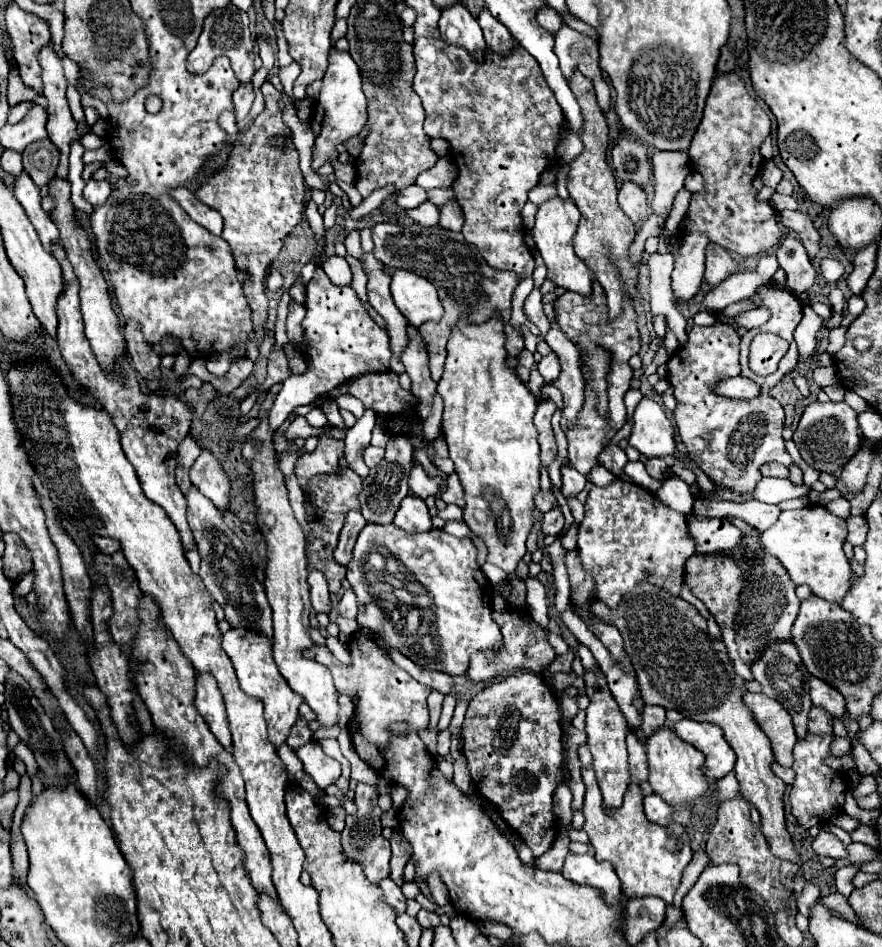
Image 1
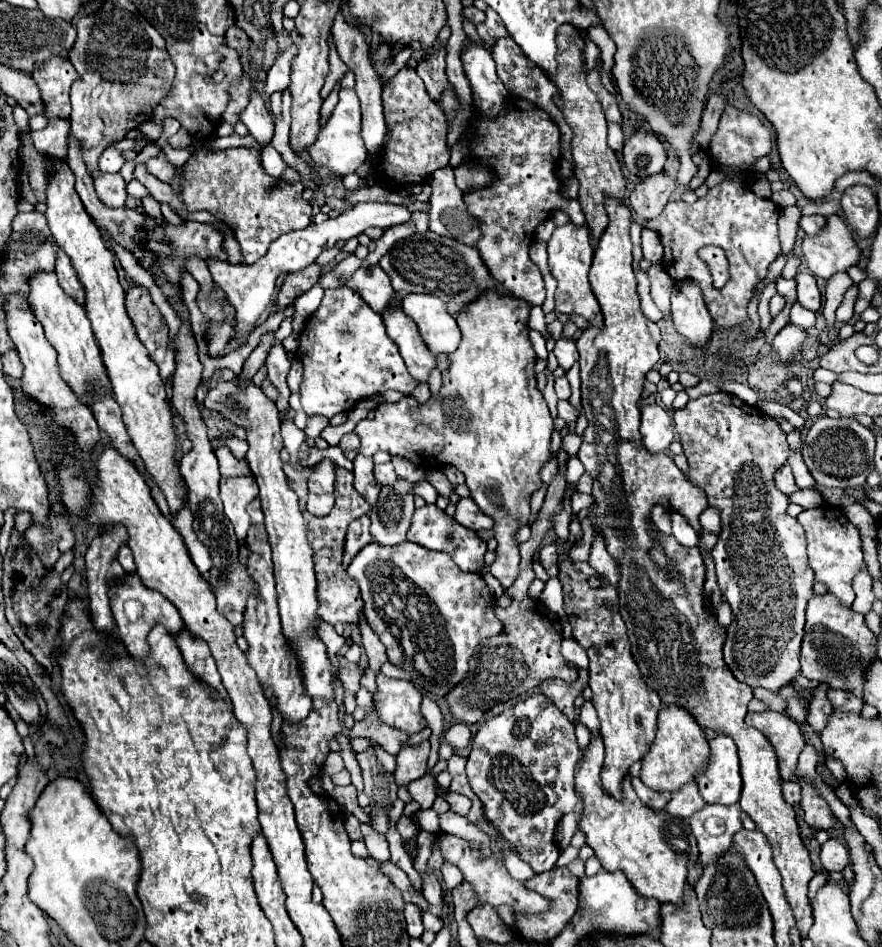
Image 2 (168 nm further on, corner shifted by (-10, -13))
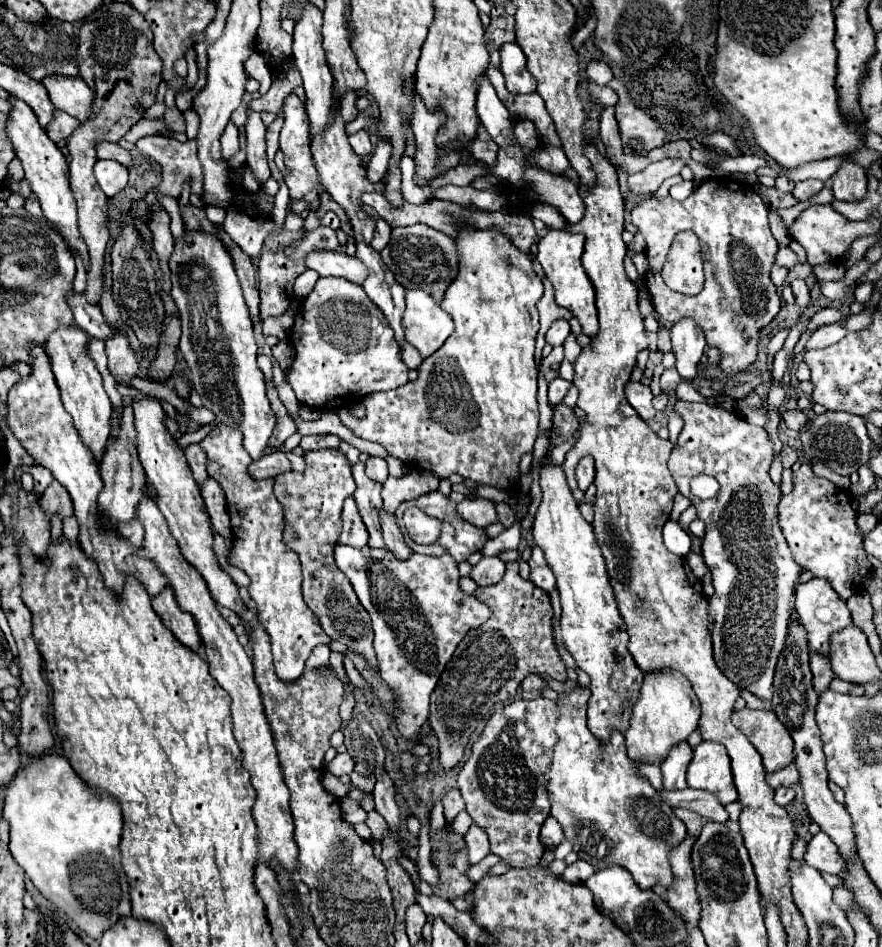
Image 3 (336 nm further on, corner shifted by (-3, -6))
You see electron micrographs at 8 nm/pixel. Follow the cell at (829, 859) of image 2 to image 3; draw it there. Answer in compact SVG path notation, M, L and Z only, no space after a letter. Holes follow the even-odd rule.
M818 832L816 836L812 836L804 858L806 858L806 864L810 864L812 868L816 868L820 872L840 874L846 868L846 862L844 862L844 858L840 858L836 844L824 832Z

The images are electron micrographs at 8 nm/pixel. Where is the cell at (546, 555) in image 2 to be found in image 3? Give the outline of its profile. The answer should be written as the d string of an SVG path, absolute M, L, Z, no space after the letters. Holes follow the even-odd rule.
M534 546L532 558L530 558L530 580L544 592L552 592L556 588L556 578L550 566L544 562L544 554L538 546Z

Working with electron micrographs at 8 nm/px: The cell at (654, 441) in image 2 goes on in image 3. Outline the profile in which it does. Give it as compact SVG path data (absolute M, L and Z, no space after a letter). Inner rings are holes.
M628 382L626 386L626 398L630 402L630 406L640 414L640 418L644 422L652 422L654 420L654 406L652 406L652 398L654 394L650 392L648 386L640 384L640 382Z

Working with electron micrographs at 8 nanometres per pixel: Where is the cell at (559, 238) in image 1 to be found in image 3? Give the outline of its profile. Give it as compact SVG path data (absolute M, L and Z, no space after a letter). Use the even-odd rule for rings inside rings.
M562 228L562 230L548 230L546 236L540 238L536 258L542 264L548 280L554 286L556 304L562 308L568 308L578 318L584 334L596 336L598 334L598 312L594 306L592 284L588 282L588 276L584 274L584 268L580 262L582 252L584 252L584 234L574 234L566 228Z

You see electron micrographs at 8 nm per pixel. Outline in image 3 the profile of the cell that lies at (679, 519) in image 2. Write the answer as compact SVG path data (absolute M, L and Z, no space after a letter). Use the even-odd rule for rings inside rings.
M668 520L664 524L664 544L670 552L674 554L680 554L682 558L690 552L690 546L692 546L692 540L690 536L680 528L678 522L674 520Z

